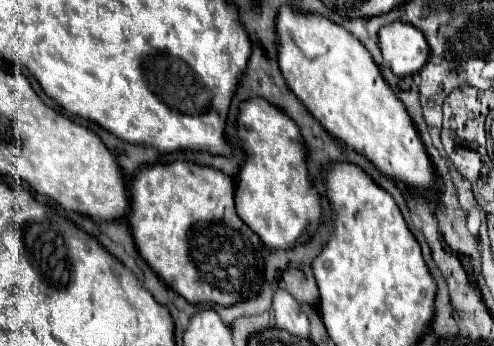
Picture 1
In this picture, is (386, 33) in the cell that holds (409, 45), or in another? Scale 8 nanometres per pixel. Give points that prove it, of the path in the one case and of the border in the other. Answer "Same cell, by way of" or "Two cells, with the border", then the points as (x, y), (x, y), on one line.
Same cell, by way of (398, 40)

